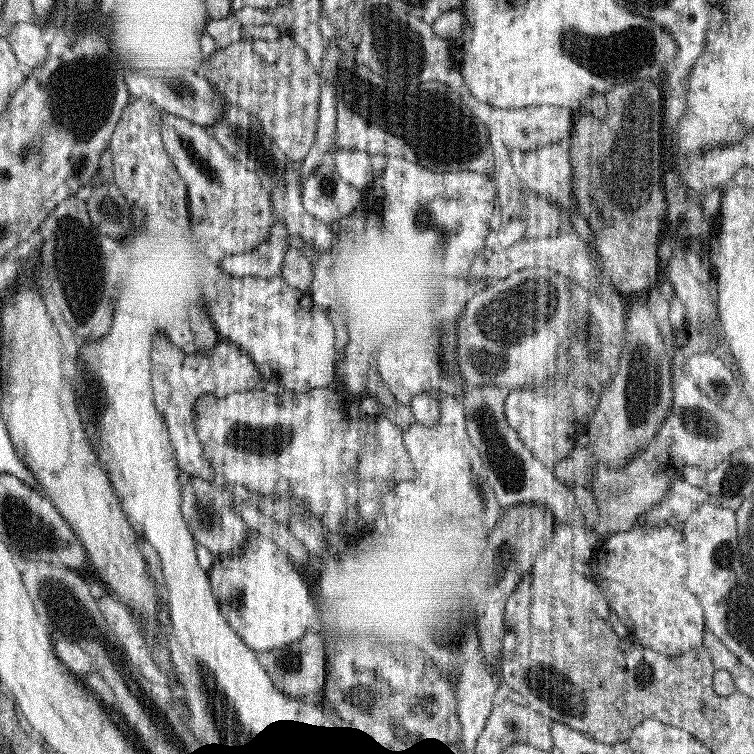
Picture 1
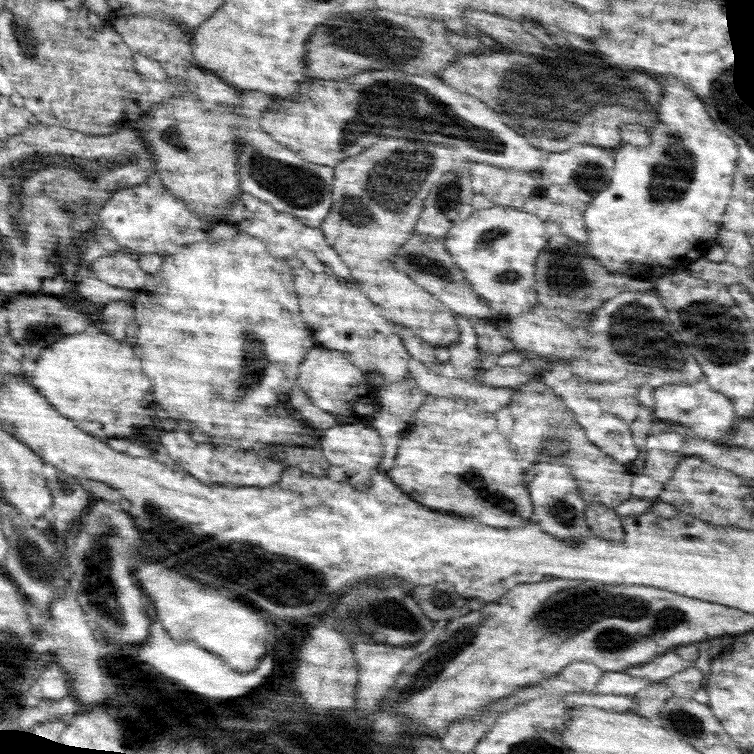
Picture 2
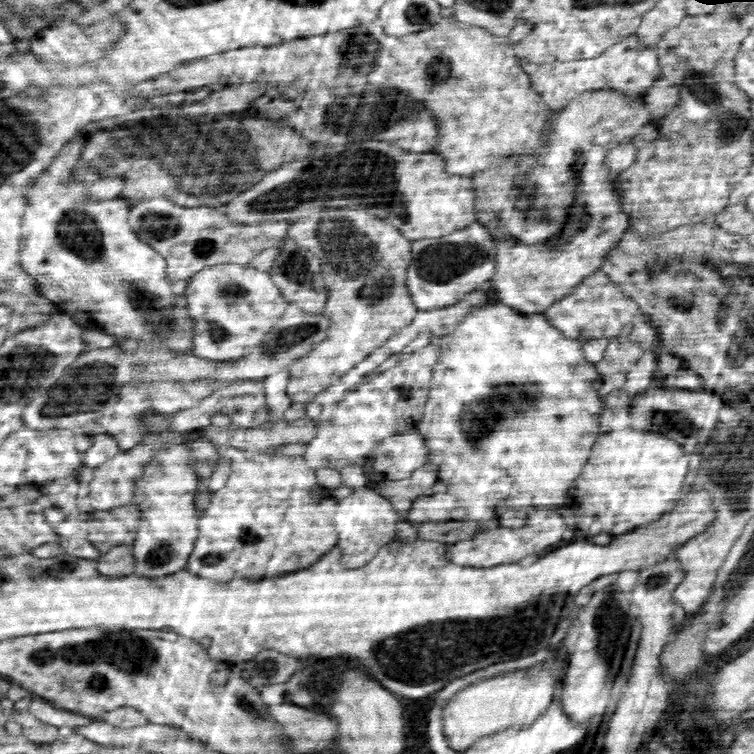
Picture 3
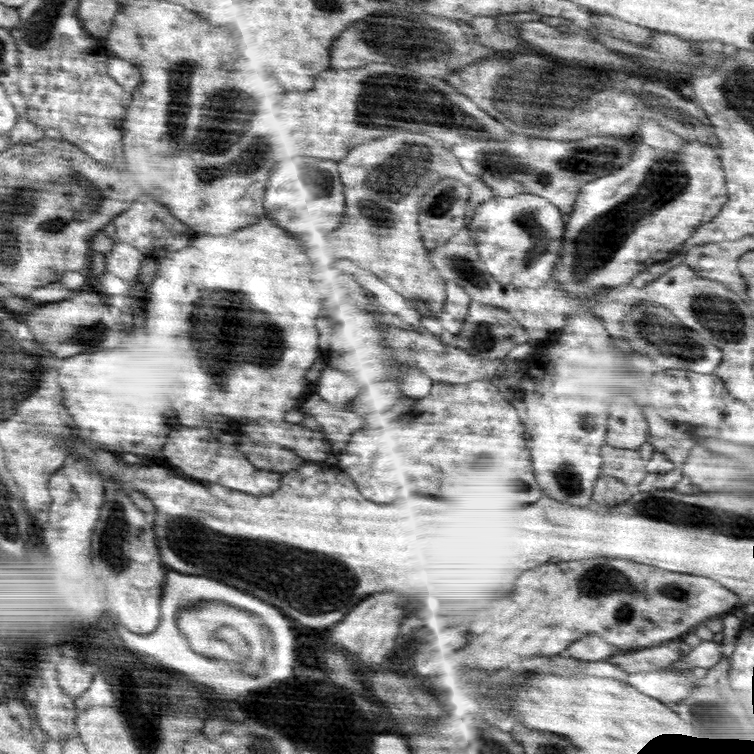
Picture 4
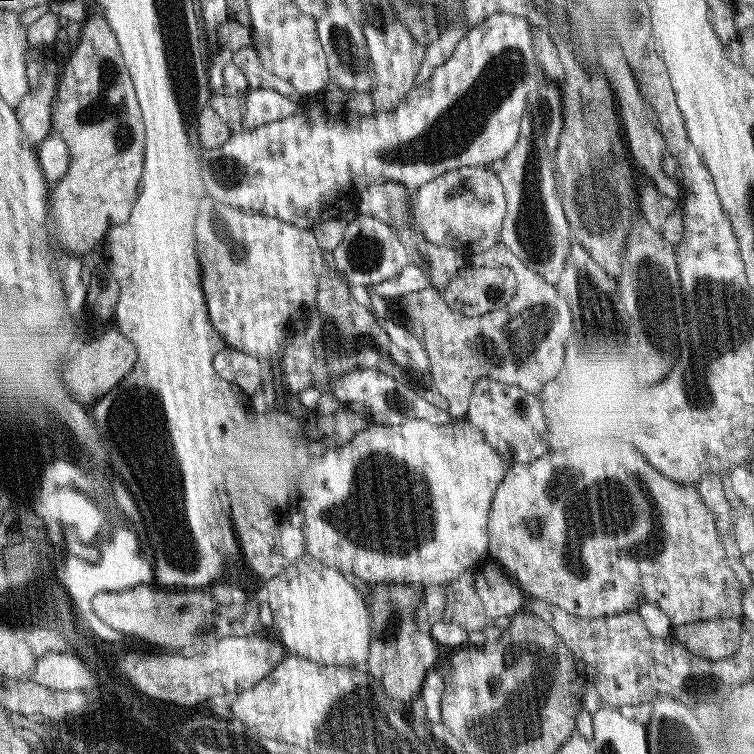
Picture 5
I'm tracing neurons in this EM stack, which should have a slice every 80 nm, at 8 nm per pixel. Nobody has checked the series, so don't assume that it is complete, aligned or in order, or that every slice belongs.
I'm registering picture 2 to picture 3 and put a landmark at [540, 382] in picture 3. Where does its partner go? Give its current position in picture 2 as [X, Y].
[194, 297]

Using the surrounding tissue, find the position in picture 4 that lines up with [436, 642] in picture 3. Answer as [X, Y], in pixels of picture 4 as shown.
[291, 571]

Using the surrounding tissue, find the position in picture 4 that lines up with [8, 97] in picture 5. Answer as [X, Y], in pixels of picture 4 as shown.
[647, 687]

